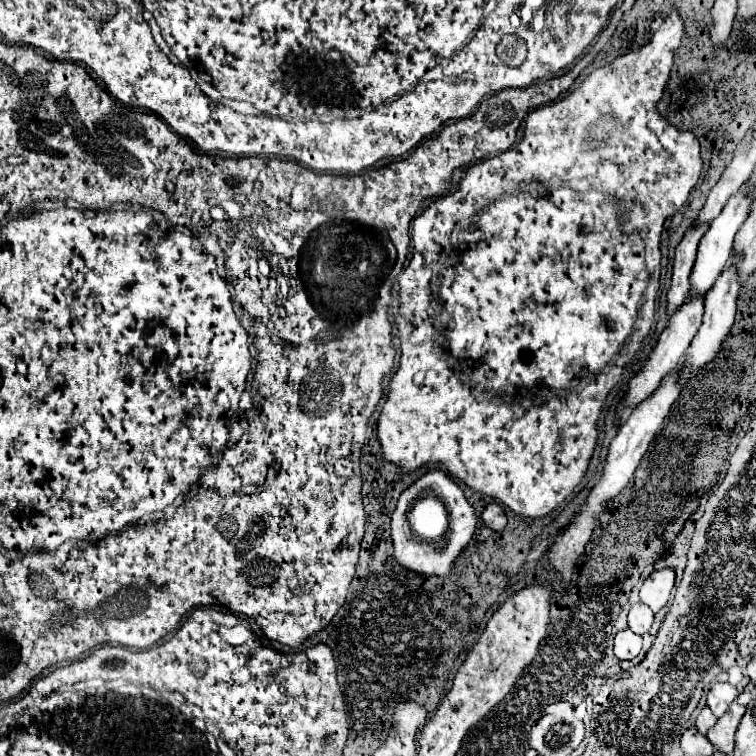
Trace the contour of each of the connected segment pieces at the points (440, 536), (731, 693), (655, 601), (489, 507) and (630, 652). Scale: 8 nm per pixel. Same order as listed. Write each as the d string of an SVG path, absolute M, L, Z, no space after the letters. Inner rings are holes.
M429 471L425 475L421 475L417 481L413 481L399 497L397 507L391 515L391 537L393 537L393 545L395 545L395 557L397 561L407 567L407 569L415 569L417 573L423 575L449 575L451 571L451 563L455 561L457 553L461 553L467 543L471 543L473 535L475 535L475 525L477 525L477 517L473 507L467 503L463 489L443 471ZM423 497L437 497L439 501L443 501L445 509L447 509L447 519L449 519L449 527L447 529L439 529L435 533L427 533L423 529L413 529L409 523L409 511L413 509L413 505L423 499Z
M715 683L707 693L707 705L711 707L715 717L721 717L729 709L729 705L737 699L737 695L739 695L739 691L733 685Z
M661 569L661 571L651 573L641 585L641 591L639 591L641 601L647 607L651 607L653 613L657 613L661 607L667 605L673 583L675 583L675 571L673 569Z
M487 503L487 505L483 507L481 519L483 519L483 523L485 523L489 529L493 529L493 531L503 531L505 525L507 525L507 515L505 515L503 507L497 505L497 503Z
M625 629L615 635L615 655L619 659L635 659L641 651L641 635L633 633L631 629Z

